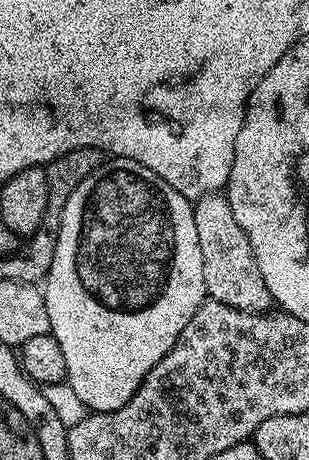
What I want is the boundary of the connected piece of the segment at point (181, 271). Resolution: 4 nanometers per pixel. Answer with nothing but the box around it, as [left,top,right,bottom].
[42,157,206,413]

